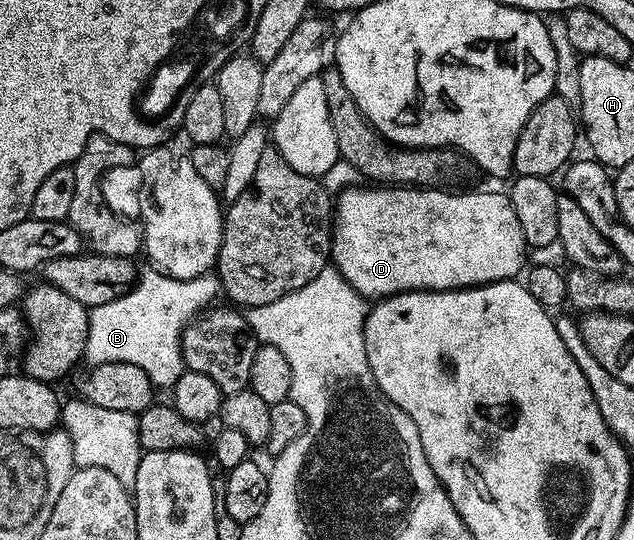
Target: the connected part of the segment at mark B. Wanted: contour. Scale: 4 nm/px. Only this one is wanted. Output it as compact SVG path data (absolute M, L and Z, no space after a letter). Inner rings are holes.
M151 269L139 276L138 282L122 297L107 300L105 304L91 308L88 313L88 336L84 346L84 359L97 367L103 363L129 363L138 365L149 377L153 384L167 383L173 385L185 373L184 355L180 351L180 336L184 326L191 323L197 313L203 312L217 298L212 292L215 274L199 275L193 279L175 279L165 275L159 269Z

